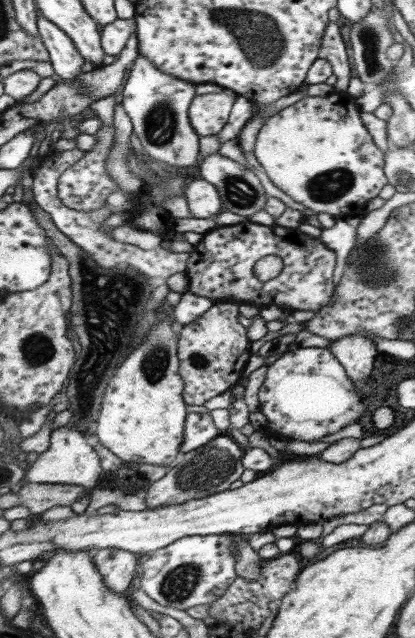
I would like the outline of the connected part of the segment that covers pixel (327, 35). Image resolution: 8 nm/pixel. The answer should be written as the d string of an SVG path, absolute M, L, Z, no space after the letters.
M334 22L326 24L321 44L318 50L318 57L326 60L332 68L332 74L336 81L332 86L334 92L346 92L349 83L349 62L345 55L345 44L341 41L339 28Z

